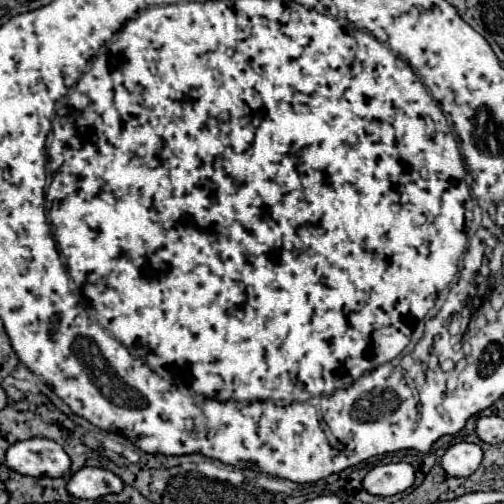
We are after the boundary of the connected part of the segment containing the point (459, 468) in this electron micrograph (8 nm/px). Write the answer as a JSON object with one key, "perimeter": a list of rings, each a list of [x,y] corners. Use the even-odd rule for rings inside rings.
{"perimeter":[[[458,442],[442,456],[442,468],[450,476],[470,476],[482,462],[482,448],[470,442]]]}

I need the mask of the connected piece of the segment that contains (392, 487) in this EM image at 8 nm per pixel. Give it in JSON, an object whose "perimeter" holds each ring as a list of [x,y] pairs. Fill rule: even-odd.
{"perimeter":[[[408,462],[376,466],[366,474],[362,482],[362,486],[370,494],[378,494],[378,496],[392,496],[404,492],[412,484],[414,484],[414,468]]]}

